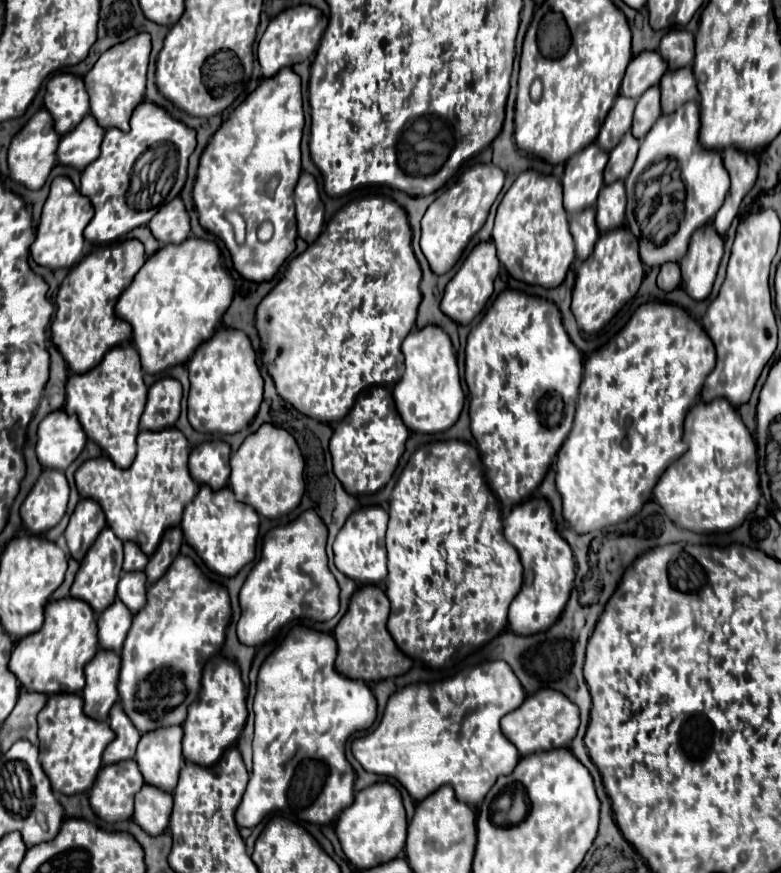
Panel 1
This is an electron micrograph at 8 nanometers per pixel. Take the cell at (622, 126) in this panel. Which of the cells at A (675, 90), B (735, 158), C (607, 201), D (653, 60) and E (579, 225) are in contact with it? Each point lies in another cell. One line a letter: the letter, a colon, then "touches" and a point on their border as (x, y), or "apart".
A: apart
B: apart
C: apart
D: touches (628, 96)
E: apart

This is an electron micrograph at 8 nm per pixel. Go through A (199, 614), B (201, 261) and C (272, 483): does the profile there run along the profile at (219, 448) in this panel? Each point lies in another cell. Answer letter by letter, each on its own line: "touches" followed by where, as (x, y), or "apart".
A: apart
B: apart
C: touches (230, 469)

